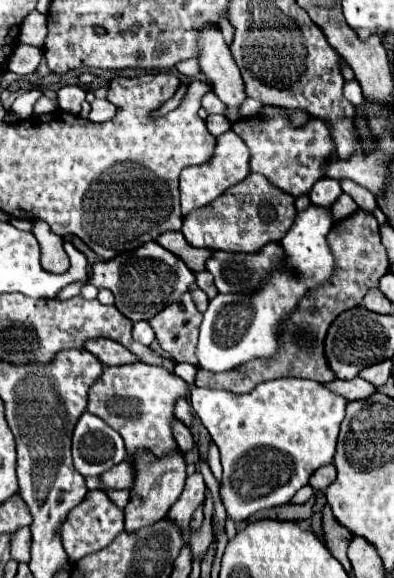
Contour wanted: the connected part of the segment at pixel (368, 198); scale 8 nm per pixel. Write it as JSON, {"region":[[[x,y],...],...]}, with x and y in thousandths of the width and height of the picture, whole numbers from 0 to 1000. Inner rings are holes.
{"region":[[[865,311],[865,322],[871,322],[871,332],[881,332],[916,363],[926,363],[931,370],[947,370],[947,363],[957,363],[957,346],[937,329],[921,329],[911,318],[881,315],[881,311]]]}

